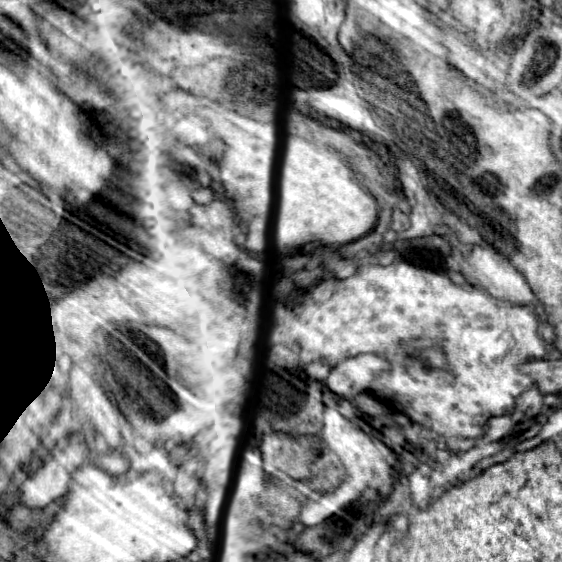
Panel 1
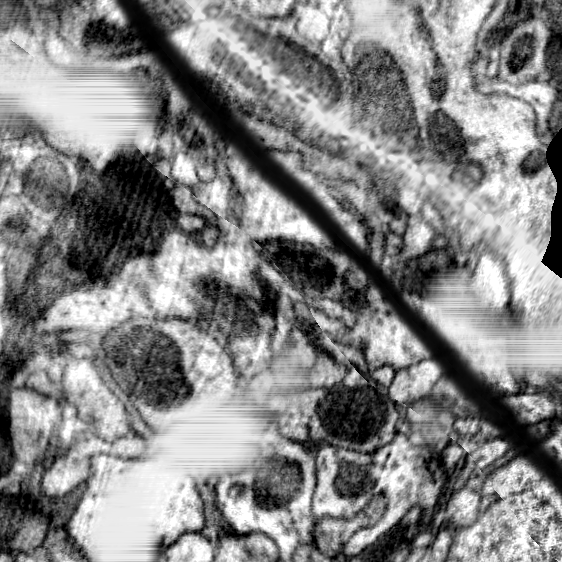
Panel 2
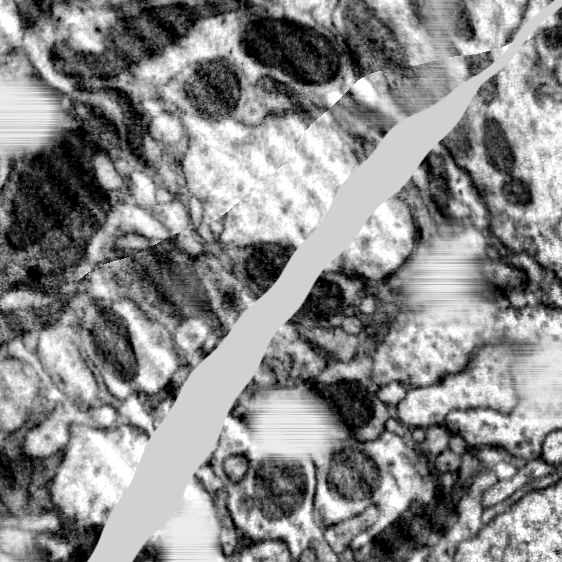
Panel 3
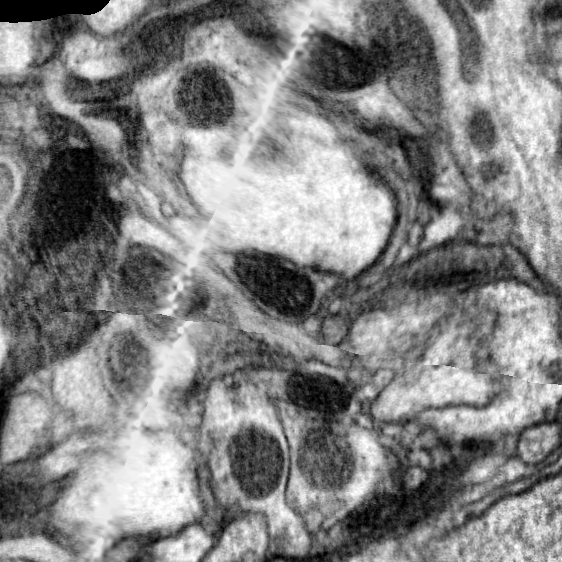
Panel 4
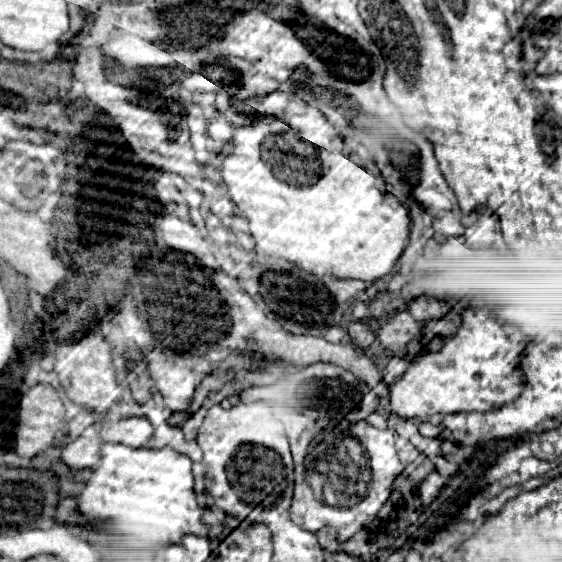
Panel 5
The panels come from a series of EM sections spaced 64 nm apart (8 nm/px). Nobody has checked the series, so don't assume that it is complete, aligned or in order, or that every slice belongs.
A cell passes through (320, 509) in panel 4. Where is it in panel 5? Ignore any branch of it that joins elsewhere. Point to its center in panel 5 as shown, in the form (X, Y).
(327, 536)

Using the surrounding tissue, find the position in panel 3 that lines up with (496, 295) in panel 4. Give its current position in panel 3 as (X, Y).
(536, 318)

